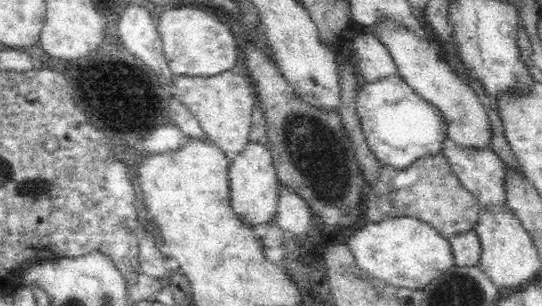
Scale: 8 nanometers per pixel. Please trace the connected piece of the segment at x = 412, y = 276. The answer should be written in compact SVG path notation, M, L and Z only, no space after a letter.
M395 216L381 222L361 222L343 238L359 268L395 288L421 290L433 282L441 270L455 266L449 240L445 240L423 220L409 216Z

